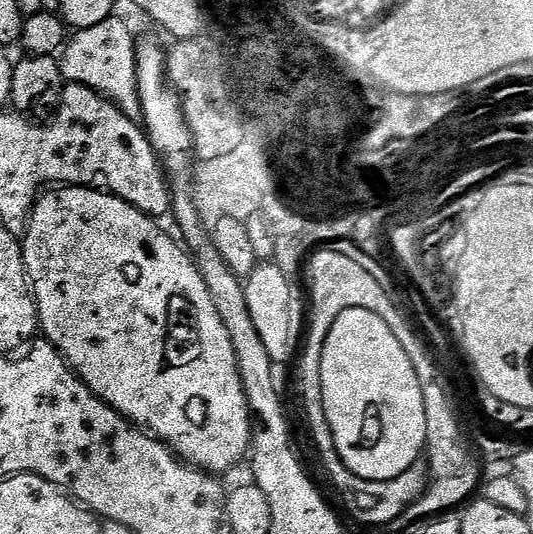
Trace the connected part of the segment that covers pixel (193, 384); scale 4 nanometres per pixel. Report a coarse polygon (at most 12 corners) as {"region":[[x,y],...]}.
{"region":[[106,190],[21,239],[39,330],[102,402],[223,476],[251,448],[199,267]]}

